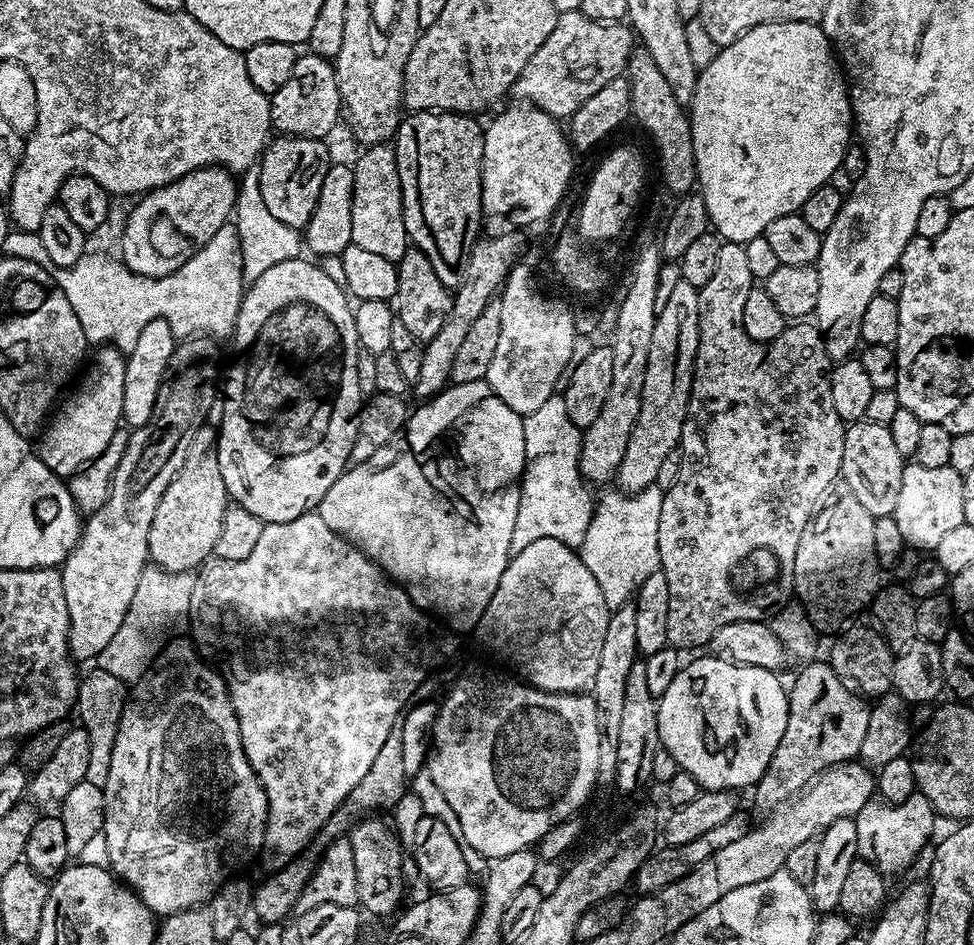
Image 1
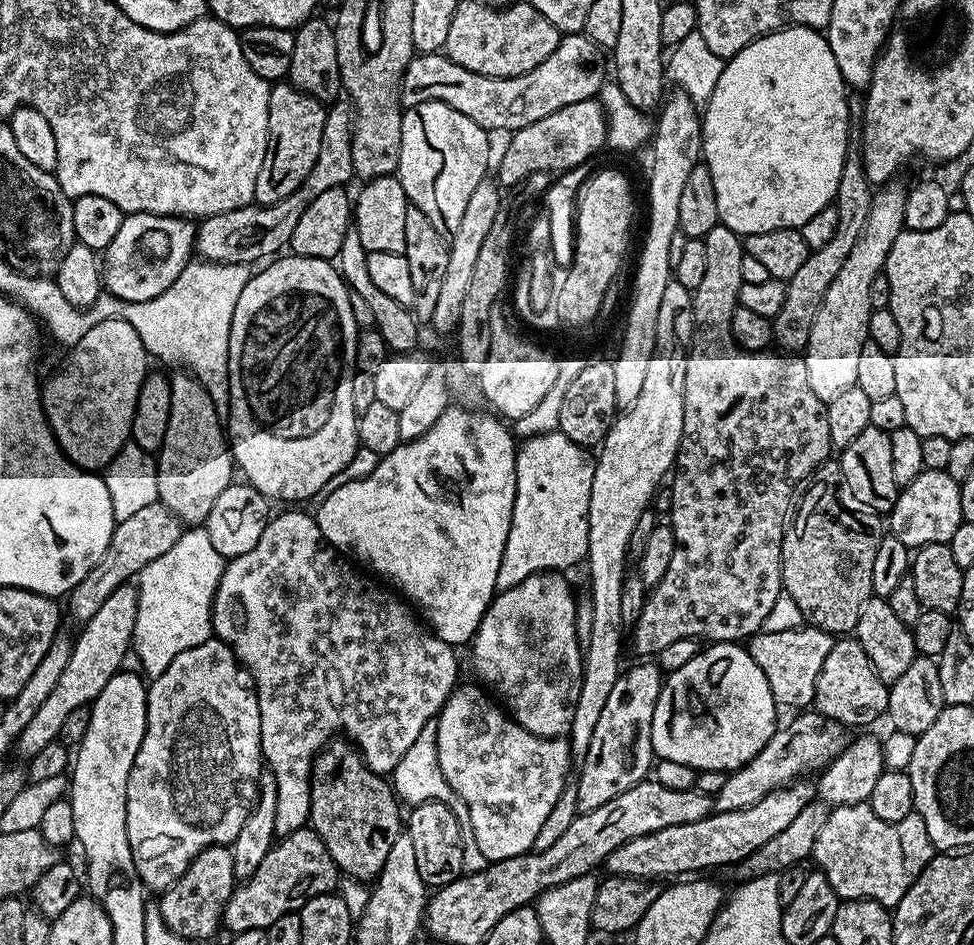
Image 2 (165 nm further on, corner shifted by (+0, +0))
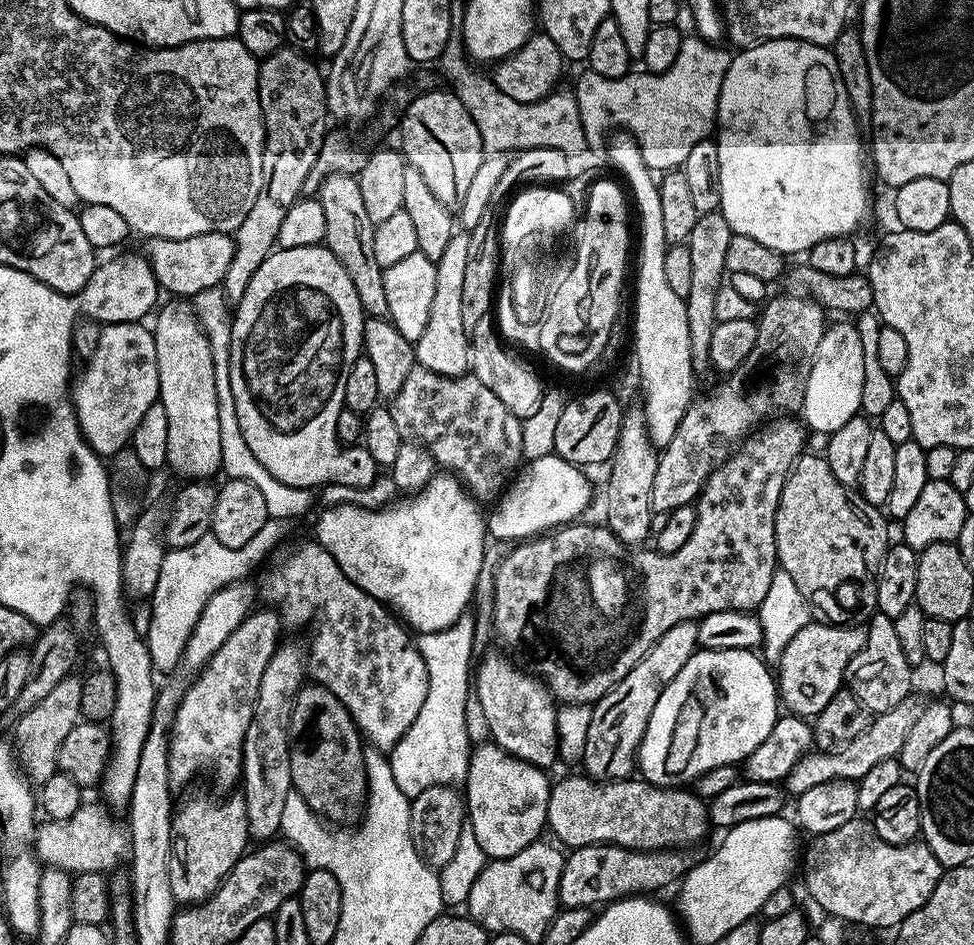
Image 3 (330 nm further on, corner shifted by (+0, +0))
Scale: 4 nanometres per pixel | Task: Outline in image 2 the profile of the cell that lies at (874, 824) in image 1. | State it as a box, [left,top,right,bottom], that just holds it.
[811,802,934,909]

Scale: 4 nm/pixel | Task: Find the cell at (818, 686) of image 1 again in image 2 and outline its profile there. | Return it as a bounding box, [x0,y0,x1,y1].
[606,782,814,882]

